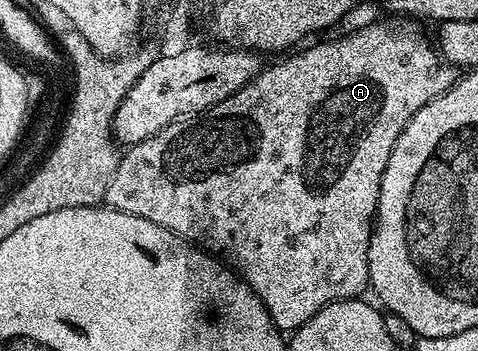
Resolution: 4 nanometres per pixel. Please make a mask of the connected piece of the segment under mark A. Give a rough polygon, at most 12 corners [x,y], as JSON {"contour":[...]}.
{"contour":[[388,17],[121,154],[103,202],[291,333],[363,296],[382,173],[458,79]]}

